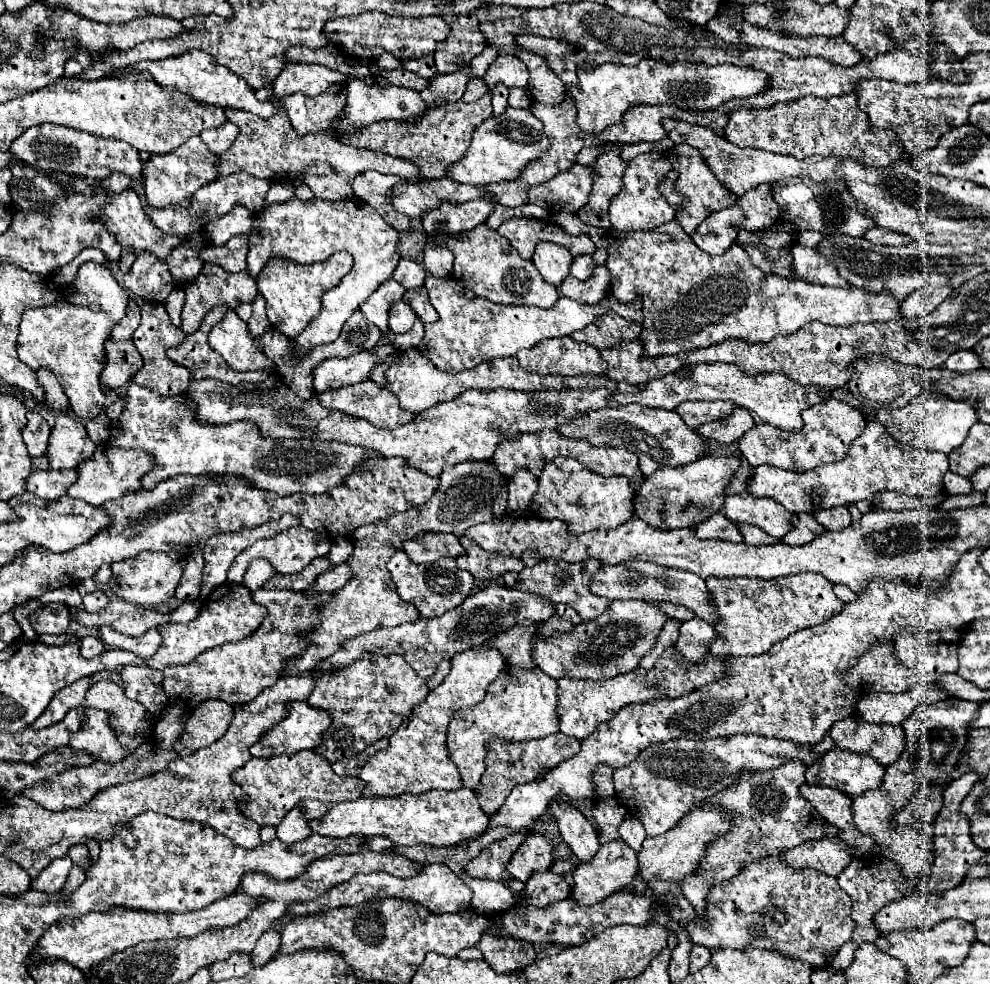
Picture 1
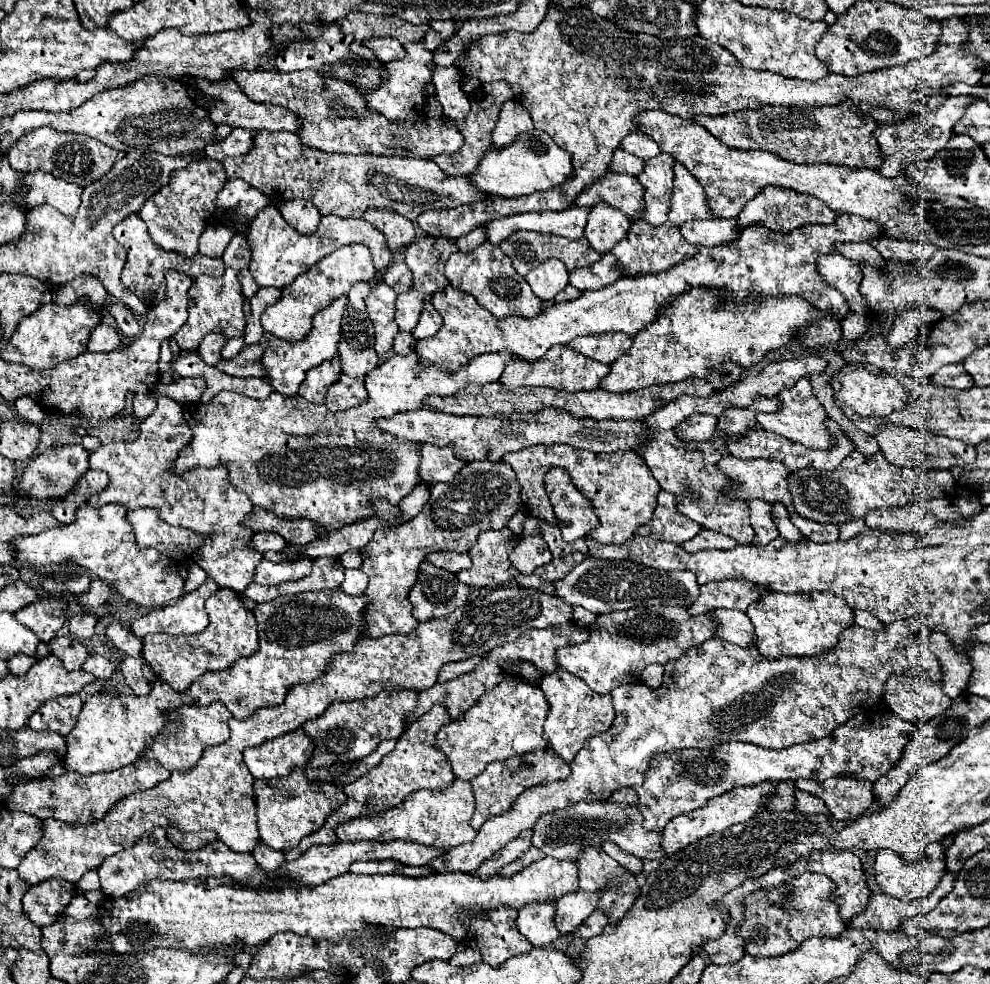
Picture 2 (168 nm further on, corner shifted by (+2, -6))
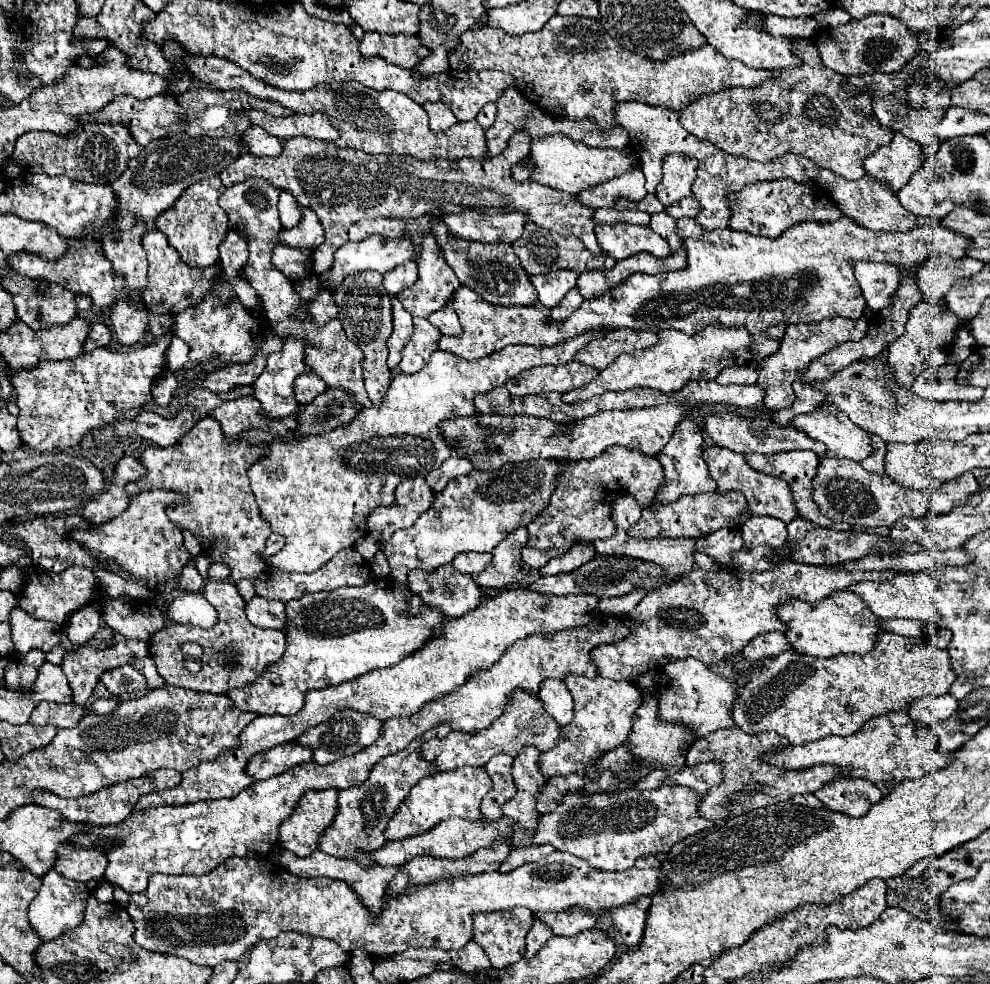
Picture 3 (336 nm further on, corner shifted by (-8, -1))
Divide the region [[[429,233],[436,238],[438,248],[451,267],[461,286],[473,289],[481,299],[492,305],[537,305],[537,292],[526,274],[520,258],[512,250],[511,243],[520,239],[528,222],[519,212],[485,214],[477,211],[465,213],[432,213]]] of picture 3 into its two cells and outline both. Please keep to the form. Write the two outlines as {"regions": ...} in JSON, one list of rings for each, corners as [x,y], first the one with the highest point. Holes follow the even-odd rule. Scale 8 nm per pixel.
{"regions":[[[[477,211],[447,213],[441,218],[453,236],[483,243],[508,243],[520,239],[528,222],[519,212],[485,214]]],[[[436,212],[430,215],[429,233],[436,238],[438,248],[448,266],[451,267],[461,286],[473,289],[481,299],[492,305],[527,306],[537,305],[537,292],[530,282],[531,276],[526,274],[520,258],[517,257],[511,244],[483,243],[453,236],[443,223],[443,213]]]]}

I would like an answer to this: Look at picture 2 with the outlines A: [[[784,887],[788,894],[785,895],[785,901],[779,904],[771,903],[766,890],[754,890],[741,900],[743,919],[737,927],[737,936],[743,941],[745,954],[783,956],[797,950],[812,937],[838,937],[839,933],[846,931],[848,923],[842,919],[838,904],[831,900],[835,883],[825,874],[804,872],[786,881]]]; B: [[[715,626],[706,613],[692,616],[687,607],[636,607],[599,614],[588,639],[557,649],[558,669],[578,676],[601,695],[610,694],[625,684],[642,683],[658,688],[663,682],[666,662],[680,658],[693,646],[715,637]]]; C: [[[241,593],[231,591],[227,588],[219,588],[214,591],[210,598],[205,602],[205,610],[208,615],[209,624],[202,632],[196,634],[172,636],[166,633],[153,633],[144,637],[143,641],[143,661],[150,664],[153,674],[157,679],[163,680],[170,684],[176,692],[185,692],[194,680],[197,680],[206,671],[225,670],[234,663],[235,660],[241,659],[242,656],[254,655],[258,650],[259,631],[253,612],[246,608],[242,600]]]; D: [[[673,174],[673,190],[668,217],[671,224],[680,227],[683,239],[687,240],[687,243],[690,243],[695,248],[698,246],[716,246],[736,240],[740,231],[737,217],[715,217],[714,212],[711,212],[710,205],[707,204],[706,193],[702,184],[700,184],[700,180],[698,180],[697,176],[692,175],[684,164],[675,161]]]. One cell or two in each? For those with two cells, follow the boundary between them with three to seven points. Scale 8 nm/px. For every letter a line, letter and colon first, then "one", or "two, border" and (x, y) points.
A: one
B: two, border (663, 665), (660, 663), (650, 663), (639, 674), (640, 682)
C: one
D: two, border (715, 217), (689, 220), (679, 226)

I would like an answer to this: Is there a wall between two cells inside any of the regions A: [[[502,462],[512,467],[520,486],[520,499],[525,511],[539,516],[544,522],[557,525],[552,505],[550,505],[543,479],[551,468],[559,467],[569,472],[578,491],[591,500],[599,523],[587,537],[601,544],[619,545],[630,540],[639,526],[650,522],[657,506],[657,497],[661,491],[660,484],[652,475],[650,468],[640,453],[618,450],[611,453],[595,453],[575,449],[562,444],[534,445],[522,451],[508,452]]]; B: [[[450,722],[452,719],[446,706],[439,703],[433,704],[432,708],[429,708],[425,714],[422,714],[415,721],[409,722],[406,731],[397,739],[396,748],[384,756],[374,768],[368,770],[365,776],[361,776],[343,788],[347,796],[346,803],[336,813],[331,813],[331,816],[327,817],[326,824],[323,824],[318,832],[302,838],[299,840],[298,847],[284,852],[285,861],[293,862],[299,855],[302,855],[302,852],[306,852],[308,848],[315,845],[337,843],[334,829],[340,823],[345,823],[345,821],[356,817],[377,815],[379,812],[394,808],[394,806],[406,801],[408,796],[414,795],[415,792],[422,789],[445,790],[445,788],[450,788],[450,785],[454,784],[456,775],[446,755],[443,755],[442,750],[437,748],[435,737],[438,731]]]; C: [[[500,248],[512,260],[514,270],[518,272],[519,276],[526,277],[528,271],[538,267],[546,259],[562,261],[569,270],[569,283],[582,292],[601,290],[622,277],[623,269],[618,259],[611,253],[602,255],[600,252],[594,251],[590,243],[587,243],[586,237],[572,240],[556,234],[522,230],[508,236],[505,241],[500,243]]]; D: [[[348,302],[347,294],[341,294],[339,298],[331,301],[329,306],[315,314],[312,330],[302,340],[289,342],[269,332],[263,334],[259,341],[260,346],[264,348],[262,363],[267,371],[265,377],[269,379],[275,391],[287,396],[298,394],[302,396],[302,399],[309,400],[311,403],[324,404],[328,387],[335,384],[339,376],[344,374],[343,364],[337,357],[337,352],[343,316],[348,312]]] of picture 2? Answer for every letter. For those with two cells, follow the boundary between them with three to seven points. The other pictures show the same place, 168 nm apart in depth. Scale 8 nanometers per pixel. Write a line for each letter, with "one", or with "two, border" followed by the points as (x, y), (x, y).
A: one
B: one
C: two, border (602, 255), (589, 265), (576, 267), (569, 271)
D: two, border (336, 357), (330, 357), (317, 366), (312, 367), (297, 387), (297, 393)

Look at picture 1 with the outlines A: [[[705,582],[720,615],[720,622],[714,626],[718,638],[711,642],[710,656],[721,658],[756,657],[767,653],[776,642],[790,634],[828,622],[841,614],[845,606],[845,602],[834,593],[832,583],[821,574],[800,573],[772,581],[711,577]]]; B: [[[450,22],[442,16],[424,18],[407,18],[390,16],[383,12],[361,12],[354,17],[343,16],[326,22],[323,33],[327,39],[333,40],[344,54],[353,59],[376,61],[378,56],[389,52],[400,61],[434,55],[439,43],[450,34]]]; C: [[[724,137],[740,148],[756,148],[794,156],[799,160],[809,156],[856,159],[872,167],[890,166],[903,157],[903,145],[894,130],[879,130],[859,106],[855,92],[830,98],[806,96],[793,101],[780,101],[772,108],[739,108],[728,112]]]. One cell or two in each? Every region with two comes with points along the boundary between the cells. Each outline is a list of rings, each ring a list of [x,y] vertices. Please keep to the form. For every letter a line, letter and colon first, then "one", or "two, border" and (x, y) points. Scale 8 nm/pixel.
A: one
B: one
C: one

